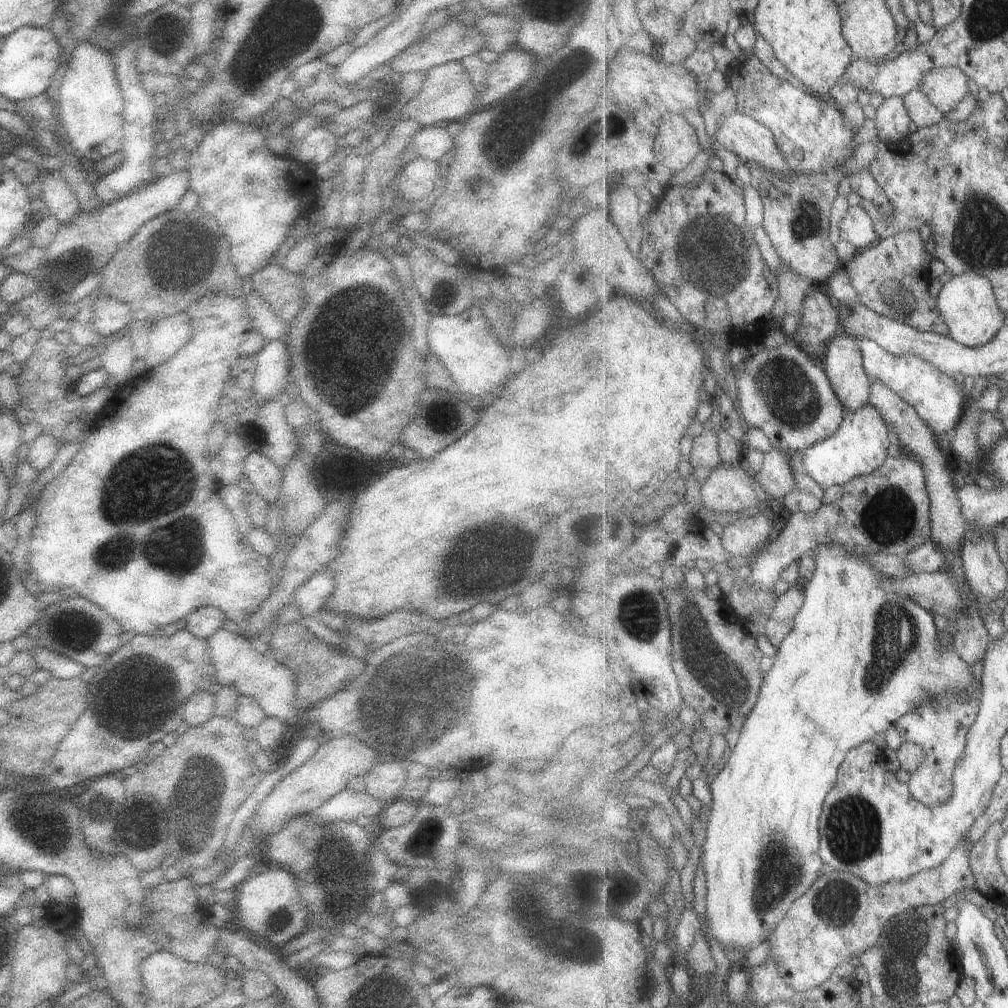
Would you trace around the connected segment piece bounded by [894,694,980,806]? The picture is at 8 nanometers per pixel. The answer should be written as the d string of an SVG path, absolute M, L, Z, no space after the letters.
M945 694L941 698L935 698L933 702L925 702L917 706L915 712L905 714L894 726L906 741L919 744L925 752L923 764L910 773L906 782L913 794L913 798L923 802L925 806L937 806L945 804L952 798L955 789L953 782L956 767L961 758L964 758L968 734L977 720L980 709L978 696L965 696L961 702L957 694Z

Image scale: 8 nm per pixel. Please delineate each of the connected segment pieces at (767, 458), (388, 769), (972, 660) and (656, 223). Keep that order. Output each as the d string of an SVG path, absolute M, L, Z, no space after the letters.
M774 448L771 452L764 454L760 467L759 472L753 474L754 482L767 494L768 498L784 498L796 488L789 452Z
M382 759L363 778L362 789L375 801L393 802L405 784L406 768L399 762L384 762Z
M975 606L967 612L959 614L956 619L957 630L954 632L954 646L957 654L969 664L975 666L977 662L984 662L987 648L991 644L992 636L989 634Z
M707 170L701 175L700 179L689 188L682 189L681 201L677 204L669 202L667 198L660 198L658 206L651 214L644 214L643 219L643 246L641 246L641 260L643 264L651 264L651 272L655 277L655 282L659 286L663 295L676 306L676 310L680 313L681 321L687 325L693 324L706 328L707 330L719 333L729 326L742 326L745 324L756 323L759 319L766 319L773 304L780 298L780 279L775 272L770 271L767 264L763 260L757 244L753 240L754 226L749 226L745 220L745 200L743 200L743 187L735 184L724 172Z

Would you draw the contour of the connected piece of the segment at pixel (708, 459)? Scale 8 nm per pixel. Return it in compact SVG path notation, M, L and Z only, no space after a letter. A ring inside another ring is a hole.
M705 426L702 433L693 438L689 463L693 468L708 466L711 469L724 464L719 454L719 436L716 429Z

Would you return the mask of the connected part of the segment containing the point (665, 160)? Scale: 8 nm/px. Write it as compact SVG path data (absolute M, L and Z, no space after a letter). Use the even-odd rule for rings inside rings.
M665 113L654 141L656 160L677 173L701 154L701 142L697 132L681 113Z

